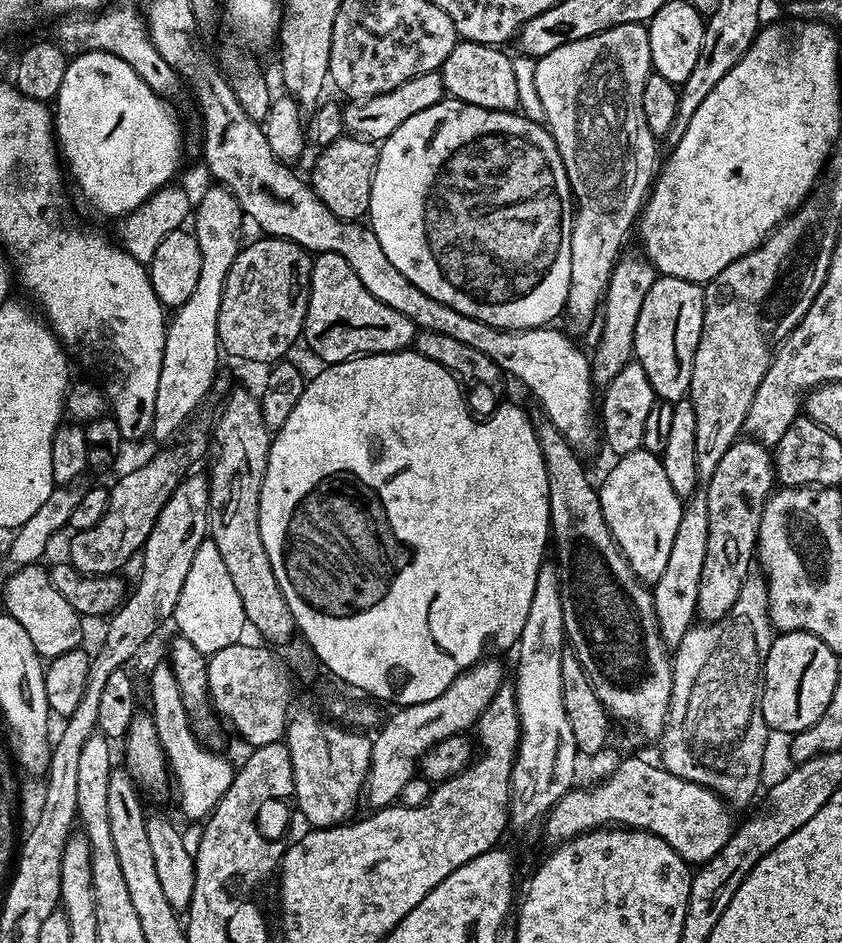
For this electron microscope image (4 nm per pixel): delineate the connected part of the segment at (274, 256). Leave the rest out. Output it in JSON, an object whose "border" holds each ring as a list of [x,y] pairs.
{"border":[[[259,239],[241,247],[227,274],[218,312],[218,336],[225,355],[270,366],[282,360],[303,333],[313,259],[291,240]]]}

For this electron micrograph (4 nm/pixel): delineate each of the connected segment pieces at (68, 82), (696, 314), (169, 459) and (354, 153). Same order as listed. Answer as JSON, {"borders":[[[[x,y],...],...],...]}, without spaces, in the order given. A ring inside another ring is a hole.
{"borders":[[[[82,52],[79,56],[73,56],[69,59],[66,66],[66,78],[62,78],[62,90],[58,90],[54,101],[54,131],[59,151],[66,161],[66,168],[71,179],[72,176],[76,179],[76,184],[80,187],[85,202],[94,211],[101,212],[104,216],[123,218],[138,206],[142,206],[142,202],[146,202],[146,198],[150,198],[158,189],[173,183],[175,176],[172,175],[175,174],[176,167],[179,166],[180,159],[184,156],[184,132],[180,129],[180,120],[176,117],[175,110],[168,104],[171,103],[166,102],[165,97],[159,96],[150,86],[146,86],[146,82],[142,82],[142,78],[138,78],[138,74],[134,74],[131,66],[122,62],[122,58],[118,58],[114,54],[109,52]]],[[[660,276],[654,282],[654,286],[650,286],[650,294],[646,294],[646,302],[642,302],[642,314],[638,314],[632,350],[642,370],[646,370],[646,378],[650,378],[650,386],[656,391],[659,399],[675,402],[689,395],[694,354],[698,350],[698,338],[702,334],[703,321],[704,288],[701,285],[673,276]]],[[[193,419],[183,429],[181,444],[173,443],[164,446],[157,456],[149,458],[145,464],[129,470],[125,476],[116,480],[116,485],[108,488],[108,509],[106,514],[90,530],[76,532],[70,542],[70,563],[80,573],[86,576],[111,576],[119,573],[120,567],[143,549],[146,538],[150,538],[150,530],[154,530],[154,522],[166,506],[170,494],[180,484],[185,476],[189,475],[192,463],[199,456],[207,457],[210,452],[210,428],[200,421]],[[209,436],[209,440],[208,440]],[[172,447],[173,448],[168,448]],[[208,452],[208,453],[207,453]]],[[[345,134],[339,136],[330,146],[319,149],[320,157],[312,168],[310,183],[327,208],[338,218],[359,221],[367,217],[370,206],[370,190],[376,173],[376,163],[380,157],[380,149],[371,140],[359,136]]]]}

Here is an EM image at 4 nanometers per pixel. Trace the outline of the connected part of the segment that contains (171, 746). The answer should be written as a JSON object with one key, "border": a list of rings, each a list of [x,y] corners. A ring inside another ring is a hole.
{"border":[[[160,662],[152,668],[150,676],[150,700],[153,703],[150,707],[150,715],[154,722],[154,730],[158,730],[158,740],[164,751],[164,756],[168,759],[175,785],[178,784],[180,794],[180,808],[192,822],[200,822],[212,815],[216,808],[216,803],[226,794],[234,775],[234,764],[231,764],[224,756],[219,756],[209,745],[203,743],[196,731],[192,729],[192,718],[186,710],[186,702],[182,702],[182,690],[178,690],[178,678],[174,678],[174,670],[167,662]]]}

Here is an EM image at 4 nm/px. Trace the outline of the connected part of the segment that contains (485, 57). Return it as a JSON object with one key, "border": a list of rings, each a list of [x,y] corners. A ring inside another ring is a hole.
{"border":[[[460,40],[454,50],[446,58],[444,67],[439,69],[439,74],[444,80],[444,91],[451,99],[461,100],[464,104],[482,106],[499,112],[511,112],[519,105],[518,85],[514,82],[514,66],[512,56],[504,53],[505,49],[491,44],[476,44],[473,40]]]}

